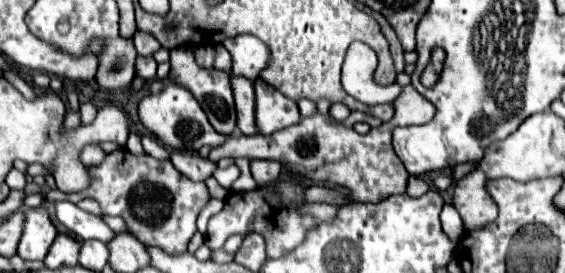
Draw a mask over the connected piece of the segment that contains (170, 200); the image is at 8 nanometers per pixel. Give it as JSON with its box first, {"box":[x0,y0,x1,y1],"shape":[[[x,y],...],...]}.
{"box":[42,150,210,254],"shape":[[[116,150],[108,154],[100,166],[90,170],[92,184],[88,190],[64,193],[48,189],[42,191],[42,194],[49,201],[67,200],[74,204],[84,198],[94,198],[100,202],[104,214],[122,216],[128,224],[128,230],[146,246],[158,246],[170,254],[186,252],[186,246],[196,232],[196,216],[210,200],[204,182],[194,184],[192,180],[186,180],[186,176],[182,176],[170,162],[160,162],[148,154],[134,156],[128,150]]]}

